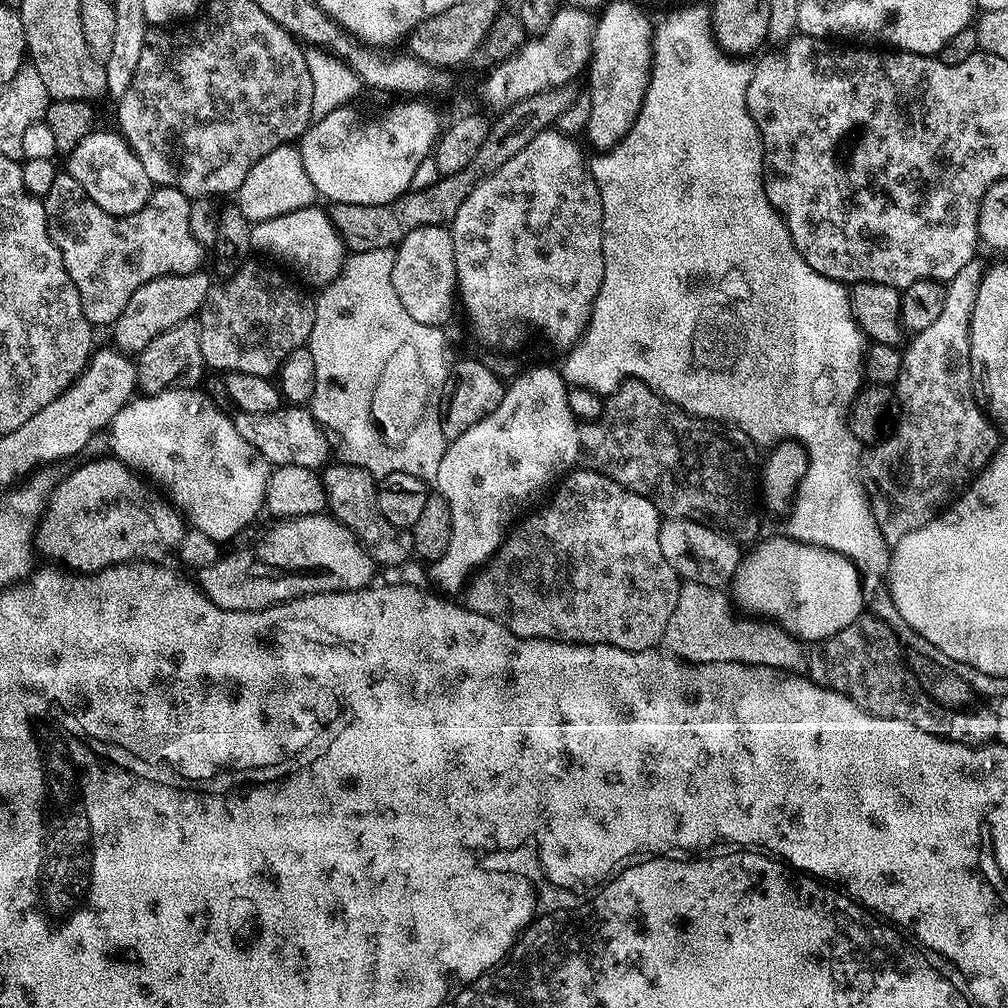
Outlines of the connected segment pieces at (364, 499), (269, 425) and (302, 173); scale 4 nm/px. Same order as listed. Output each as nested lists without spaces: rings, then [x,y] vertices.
[[[329,463],[322,472],[331,515],[346,525],[359,538],[377,565],[389,568],[413,559],[411,531],[386,522],[386,518],[382,518],[382,510],[378,510],[377,481],[374,477],[366,469],[359,468],[357,464],[339,463]]]
[[[281,406],[270,414],[254,414],[253,416],[248,412],[237,411],[234,419],[238,434],[242,434],[242,438],[250,441],[262,453],[269,465],[293,464],[320,470],[329,463],[329,433],[321,427],[307,407]]]
[[[280,144],[266,158],[254,163],[250,168],[250,174],[242,181],[242,186],[234,193],[235,207],[242,210],[242,214],[250,221],[269,220],[278,218],[282,214],[290,214],[290,210],[302,210],[311,208],[317,203],[318,193],[314,182],[310,182],[310,174],[306,174],[306,166],[302,166],[302,154],[299,147],[292,144]]]

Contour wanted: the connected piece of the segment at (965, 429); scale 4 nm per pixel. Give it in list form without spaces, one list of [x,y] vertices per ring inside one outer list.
[[[945,302],[937,320],[911,337],[908,349],[902,352],[902,375],[894,385],[894,400],[897,405],[900,403],[900,421],[892,436],[885,435],[863,453],[864,490],[870,497],[872,513],[878,522],[878,530],[882,530],[885,545],[895,545],[903,536],[926,526],[940,515],[976,479],[1000,447],[1001,437],[992,429],[993,421],[982,411],[972,392],[971,321],[962,320],[958,306],[948,306]]]

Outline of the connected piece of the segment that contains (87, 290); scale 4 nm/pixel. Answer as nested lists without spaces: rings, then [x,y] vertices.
[[[57,174],[50,190],[42,199],[48,236],[62,254],[62,262],[78,290],[82,310],[93,326],[115,324],[118,314],[126,310],[126,302],[130,302],[130,297],[134,295],[134,290],[138,290],[138,286],[146,286],[146,282],[154,278],[201,271],[203,264],[200,263],[206,256],[206,249],[196,241],[194,234],[190,234],[192,200],[174,188],[157,187],[146,206],[129,216],[115,216],[102,210],[102,206],[89,200],[82,186],[78,186],[78,182],[67,174]]]

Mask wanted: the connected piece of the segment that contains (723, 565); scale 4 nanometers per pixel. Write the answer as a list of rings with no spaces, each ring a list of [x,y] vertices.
[[[665,519],[660,525],[660,545],[662,558],[670,562],[681,581],[705,584],[714,589],[719,589],[722,586],[720,584],[725,585],[731,579],[742,555],[741,545],[731,536],[693,520]]]

